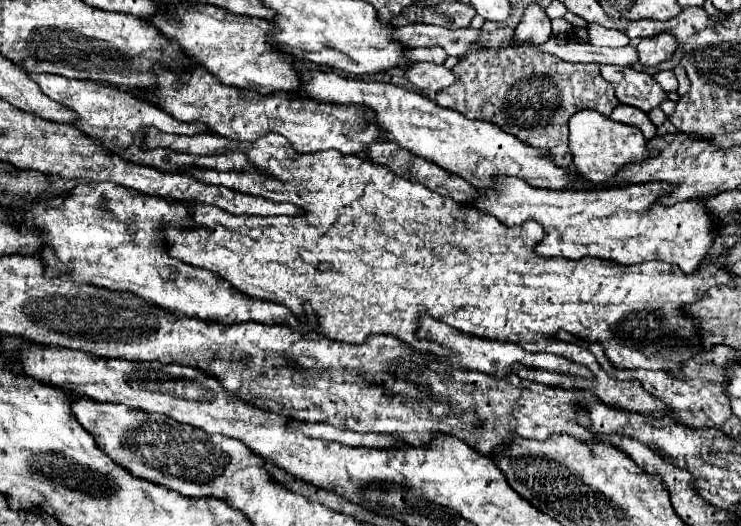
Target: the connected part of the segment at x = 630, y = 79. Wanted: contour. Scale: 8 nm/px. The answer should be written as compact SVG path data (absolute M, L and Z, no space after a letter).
M600 66L601 75L615 87L615 95L621 103L637 107L645 113L659 107L667 99L667 93L657 81L643 71L631 67Z

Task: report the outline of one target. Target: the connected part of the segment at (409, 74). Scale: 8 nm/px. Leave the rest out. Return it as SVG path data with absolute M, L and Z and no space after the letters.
M415 63L411 69L405 71L405 77L419 91L423 91L425 97L431 97L431 99L441 89L457 83L457 75L451 69L447 69L445 65L435 65L435 63Z

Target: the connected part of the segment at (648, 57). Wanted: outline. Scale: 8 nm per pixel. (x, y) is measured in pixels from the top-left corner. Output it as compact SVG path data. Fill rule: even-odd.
M667 31L659 33L655 37L643 39L637 45L641 65L659 65L659 63L671 59L675 49L677 49L677 39L673 39L673 35Z

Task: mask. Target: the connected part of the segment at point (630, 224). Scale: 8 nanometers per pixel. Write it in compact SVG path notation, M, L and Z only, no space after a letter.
M501 177L495 187L481 191L481 199L475 203L479 211L495 215L501 223L515 227L527 219L543 225L547 237L537 245L541 257L597 257L615 261L621 265L637 265L643 261L665 261L679 265L685 273L693 273L701 267L717 235L713 235L713 215L705 211L705 201L685 201L671 207L659 205L657 199L673 189L667 183L643 183L643 185L617 185L611 189L589 191L551 191L533 189L521 179Z

